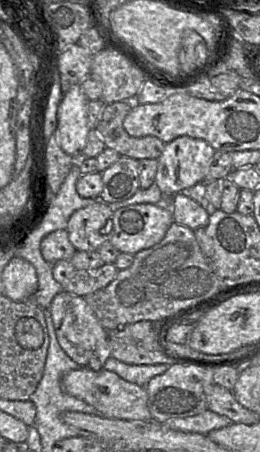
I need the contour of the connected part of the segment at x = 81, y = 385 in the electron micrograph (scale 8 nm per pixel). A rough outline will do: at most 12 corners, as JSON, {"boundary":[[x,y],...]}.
{"boundary":[[103,368],[62,377],[105,418],[151,420],[146,388]]}

